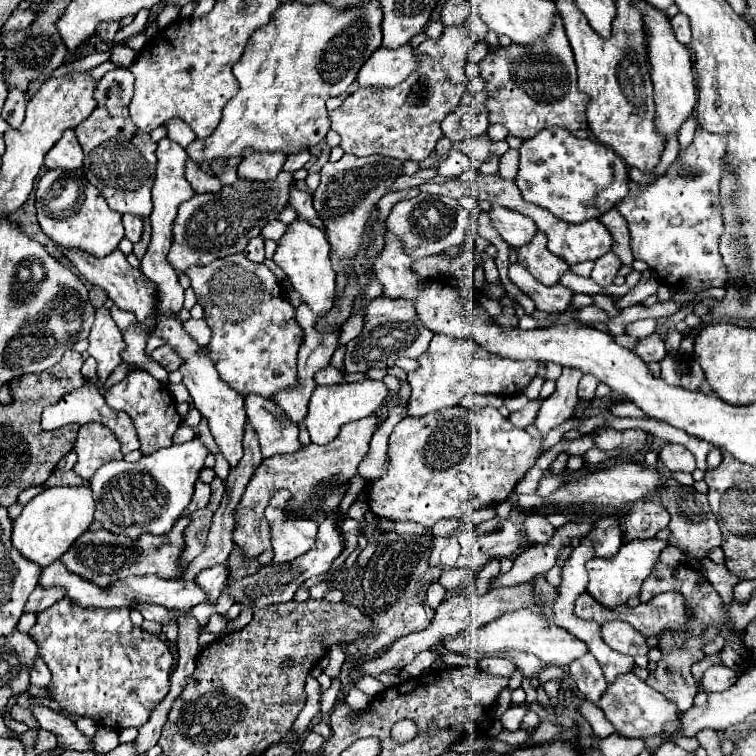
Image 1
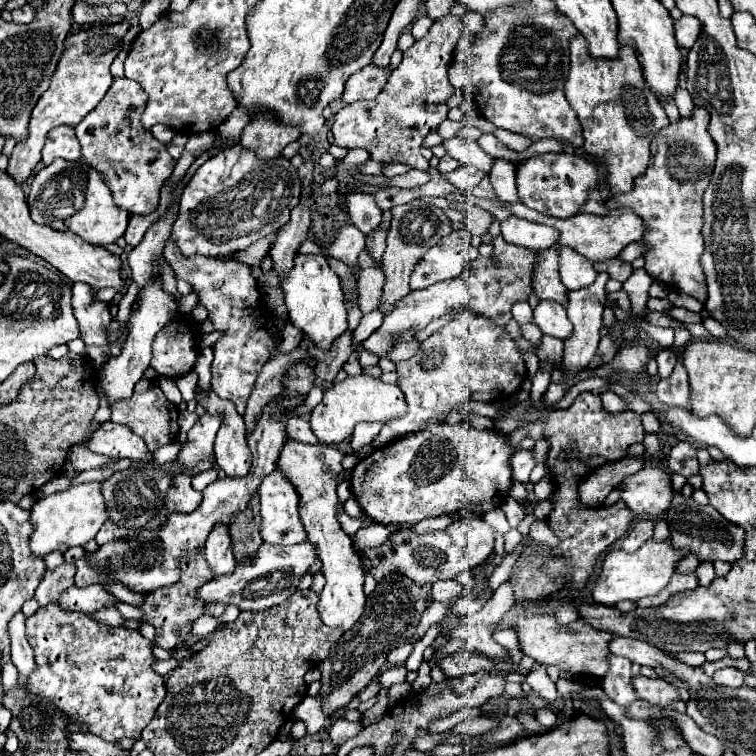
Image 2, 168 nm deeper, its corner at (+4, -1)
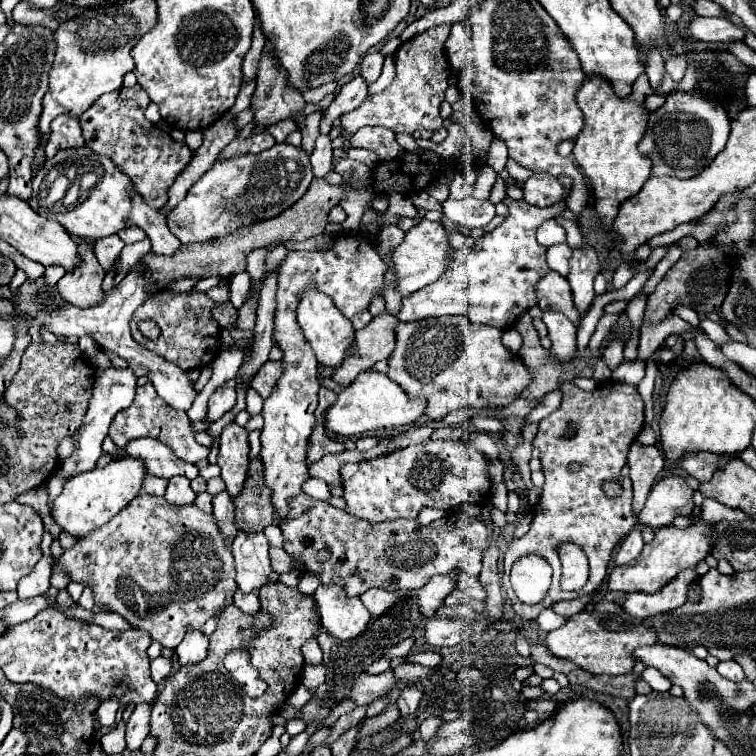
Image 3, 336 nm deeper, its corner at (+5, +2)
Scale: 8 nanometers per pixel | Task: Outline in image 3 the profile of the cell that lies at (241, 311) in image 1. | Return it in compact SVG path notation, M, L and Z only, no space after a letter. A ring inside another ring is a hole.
M87 145L73 147L73 149L61 149L53 159L45 161L45 167L33 177L33 197L31 197L29 205L41 217L59 221L73 237L83 237L83 239L95 241L95 239L119 233L121 229L127 227L127 221L131 221L131 225L137 225L147 233L147 237L153 243L155 253L173 255L181 245L179 239L169 231L165 213L161 213L157 209L149 209L149 205L145 205L143 197L133 189L133 183L129 181L129 177L125 177L125 173L121 173L121 169L117 169L117 165L113 165L111 157L101 157L101 155L93 153ZM61 175L77 175L77 177L69 183L65 195L59 195L59 193L55 195L51 189L53 189L53 183ZM83 175L93 175L91 179L95 179L89 189L81 187ZM71 187L75 187L75 191L73 191L75 201L69 199Z

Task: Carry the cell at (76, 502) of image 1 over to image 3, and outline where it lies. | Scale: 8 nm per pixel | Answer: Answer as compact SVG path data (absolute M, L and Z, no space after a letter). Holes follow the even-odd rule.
M121 457L111 461L103 469L93 469L69 479L63 487L63 493L53 503L53 519L61 525L63 531L71 533L73 537L85 537L97 527L105 525L111 517L115 517L129 501L133 501L141 487L143 479L147 477L147 469L141 459L135 457Z

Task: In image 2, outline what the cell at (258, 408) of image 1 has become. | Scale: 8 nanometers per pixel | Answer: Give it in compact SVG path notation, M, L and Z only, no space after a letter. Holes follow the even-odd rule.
M288 440L282 446L276 468L296 488L296 492L300 496L300 520L308 532L308 542L316 544L316 548L318 548L318 558L322 562L322 574L326 578L326 586L324 586L324 590L320 594L320 602L318 602L320 618L326 626L350 630L354 626L354 622L360 618L360 614L364 612L366 594L362 590L364 576L362 576L362 568L360 568L360 556L352 548L352 540L342 530L340 520L338 520L340 500L338 500L336 488L340 482L348 480L350 472L352 472L342 466L344 456L346 454L334 446L326 446L326 444L310 446L310 444L302 444L296 440Z

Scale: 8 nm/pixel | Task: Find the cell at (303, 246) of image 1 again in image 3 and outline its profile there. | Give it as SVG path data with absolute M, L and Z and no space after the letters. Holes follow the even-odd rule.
M315 287L307 289L303 293L303 299L297 307L297 321L305 333L305 339L309 341L309 345L313 347L319 365L323 367L339 367L343 363L343 359L347 357L347 351L353 347L355 343L355 329L351 325L351 321L347 317L343 317L335 307L333 301L323 295L321 291L317 291Z

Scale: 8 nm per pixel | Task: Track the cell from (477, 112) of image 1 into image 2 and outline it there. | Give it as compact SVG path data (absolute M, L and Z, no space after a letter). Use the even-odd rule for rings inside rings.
M446 118L440 126L438 126L438 134L442 136L442 138L454 138L454 136L458 136L460 134L460 130L466 126L466 120L462 120L462 122L456 122L456 120L450 120L450 118Z

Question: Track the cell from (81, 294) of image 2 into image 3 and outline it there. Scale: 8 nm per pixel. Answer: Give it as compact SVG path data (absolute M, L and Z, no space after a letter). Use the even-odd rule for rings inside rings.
M85 241L79 243L81 249L81 265L77 269L67 271L59 283L57 283L57 291L61 293L61 297L65 297L71 305L77 305L81 309L99 305L103 301L103 277L105 271L101 269L93 247Z

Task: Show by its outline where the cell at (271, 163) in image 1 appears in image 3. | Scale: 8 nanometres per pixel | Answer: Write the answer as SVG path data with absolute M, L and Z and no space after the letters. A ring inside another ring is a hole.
M265 45L257 71L257 89L251 99L255 125L271 127L277 121L293 119L303 109L303 105L305 101L301 93L285 85L285 73L277 69L277 61L273 61L269 45Z

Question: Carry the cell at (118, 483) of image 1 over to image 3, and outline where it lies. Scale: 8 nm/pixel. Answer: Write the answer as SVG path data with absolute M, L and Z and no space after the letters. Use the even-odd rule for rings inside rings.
M235 379L223 383L221 387L215 389L215 393L209 399L209 413L207 413L207 421L215 421L219 419L223 413L227 413L233 405L235 405Z

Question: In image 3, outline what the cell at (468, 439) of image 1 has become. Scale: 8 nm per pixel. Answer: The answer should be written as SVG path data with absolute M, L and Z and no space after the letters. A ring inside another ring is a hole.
M459 439L455 441L423 441L417 445L409 445L401 451L389 453L381 459L371 461L359 461L359 463L347 463L341 467L341 485L343 485L343 499L347 503L345 511L369 521L387 521L387 519L417 519L419 511L423 507L435 507L435 509L453 509L463 503L485 503L487 493L491 489L491 479L487 473L487 459L481 451L471 447L469 443L463 443Z

